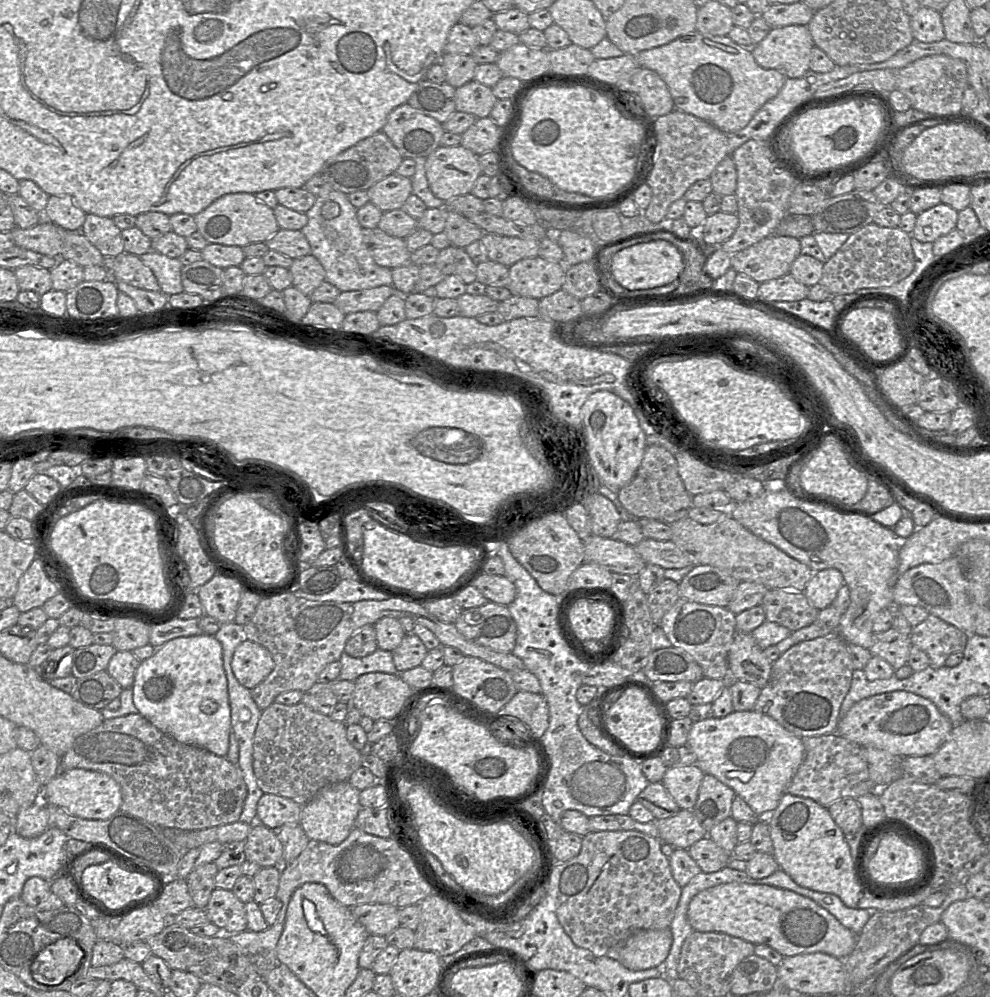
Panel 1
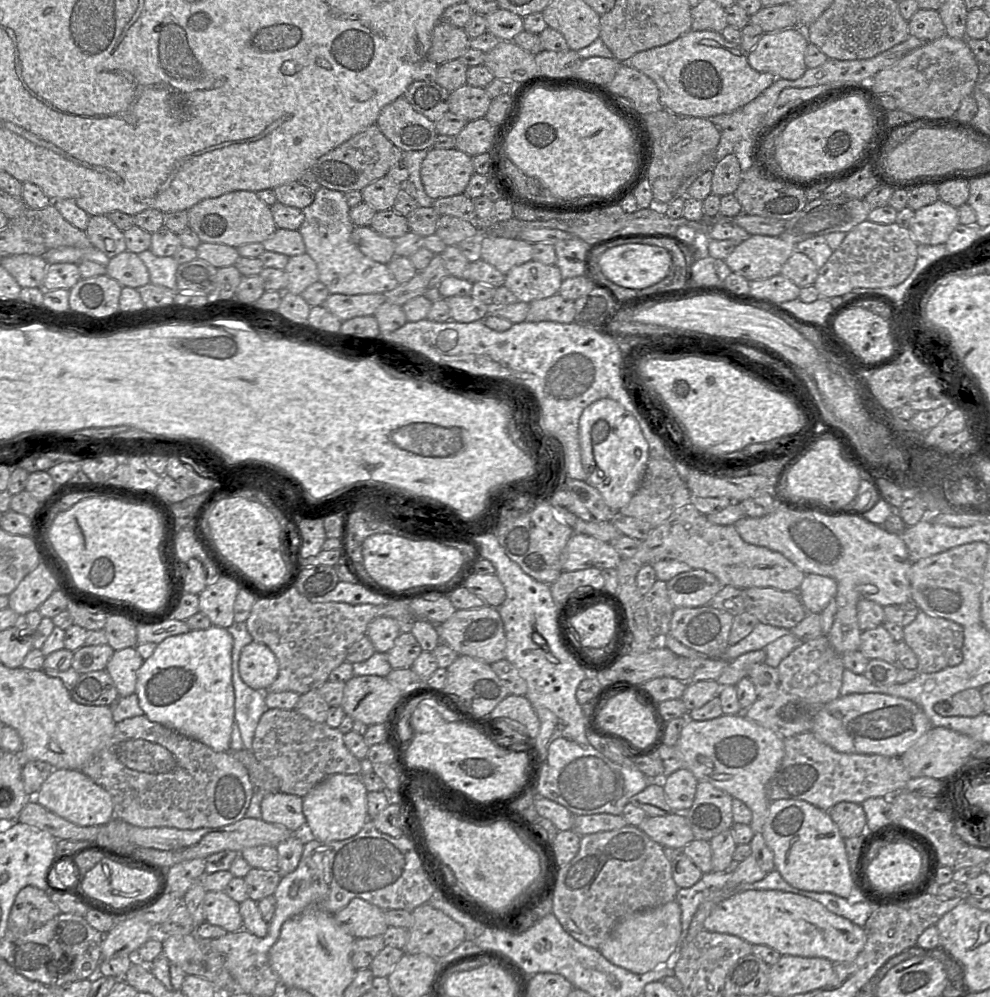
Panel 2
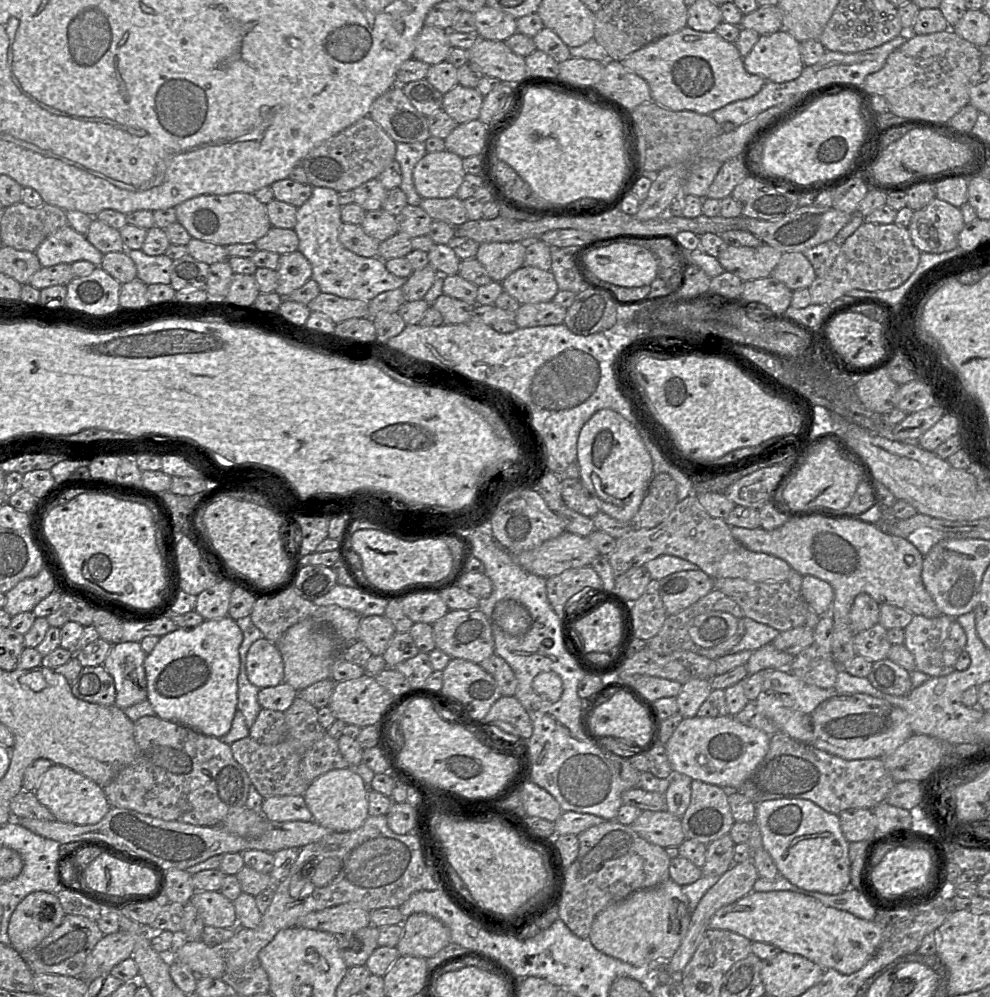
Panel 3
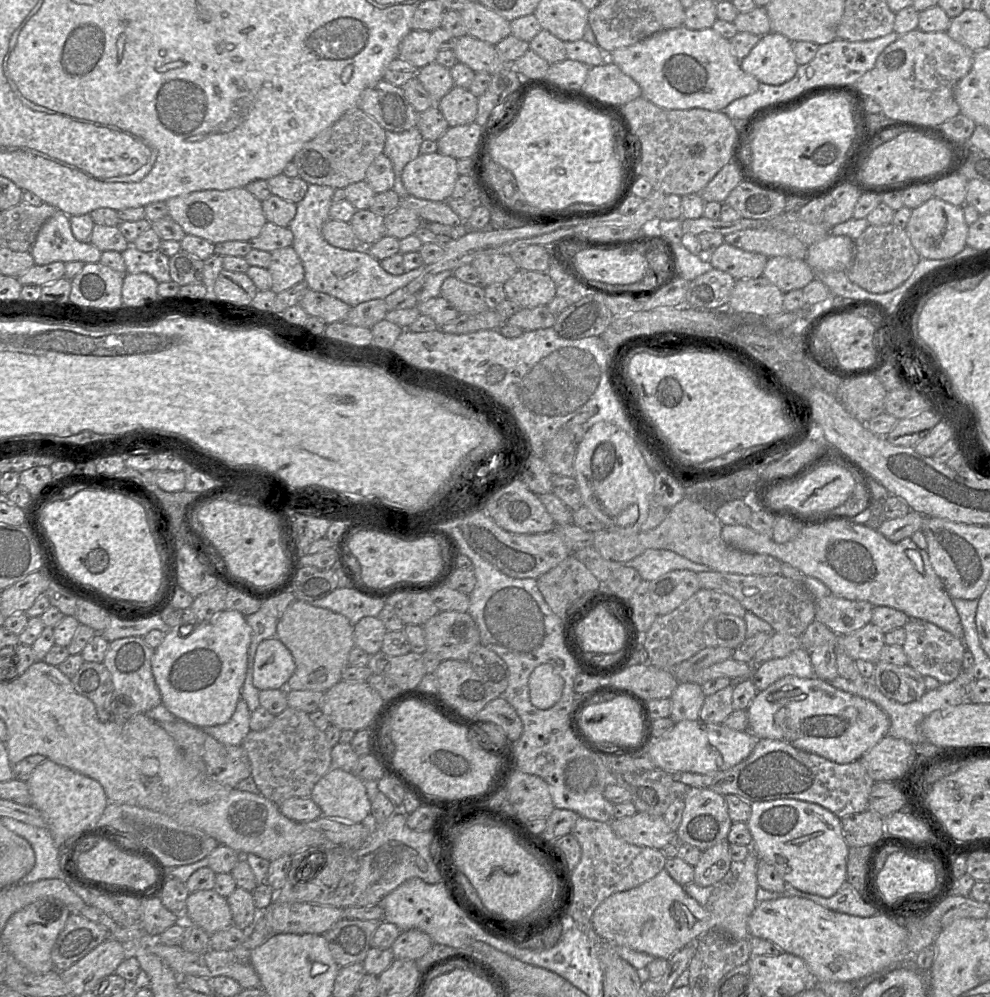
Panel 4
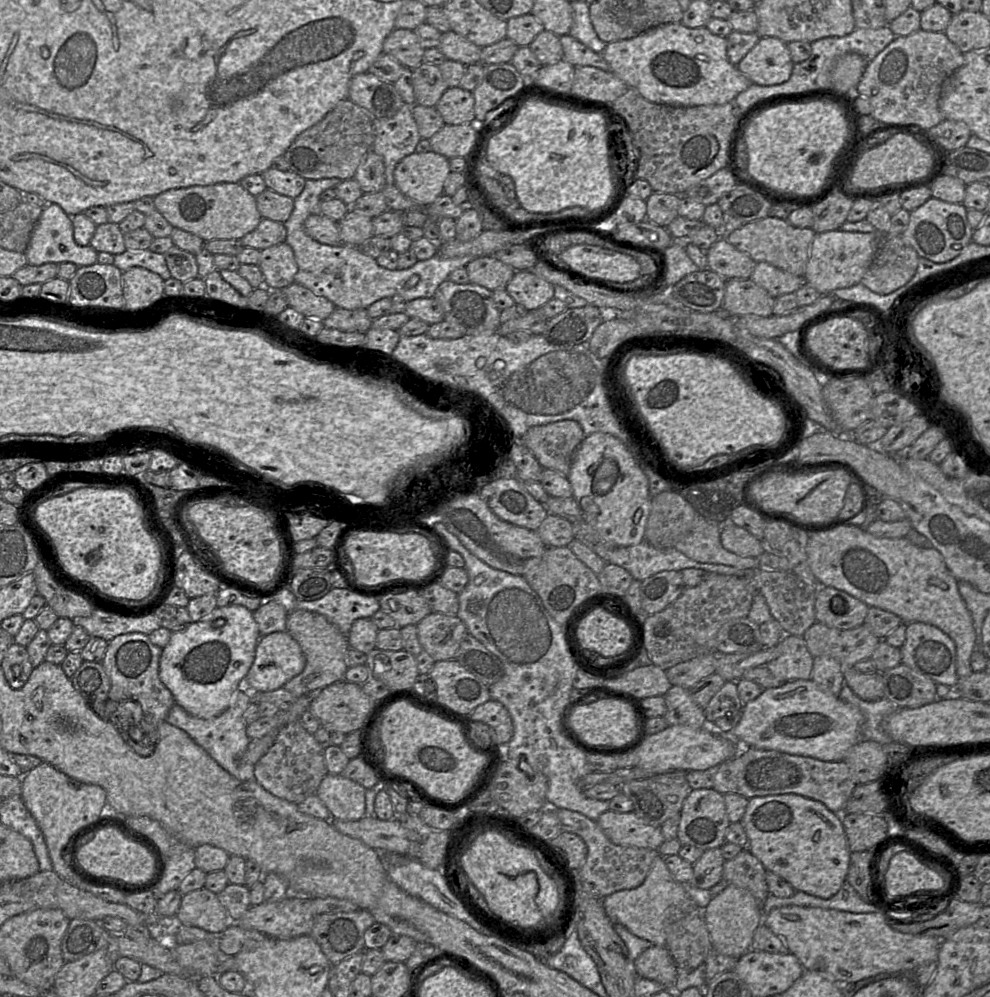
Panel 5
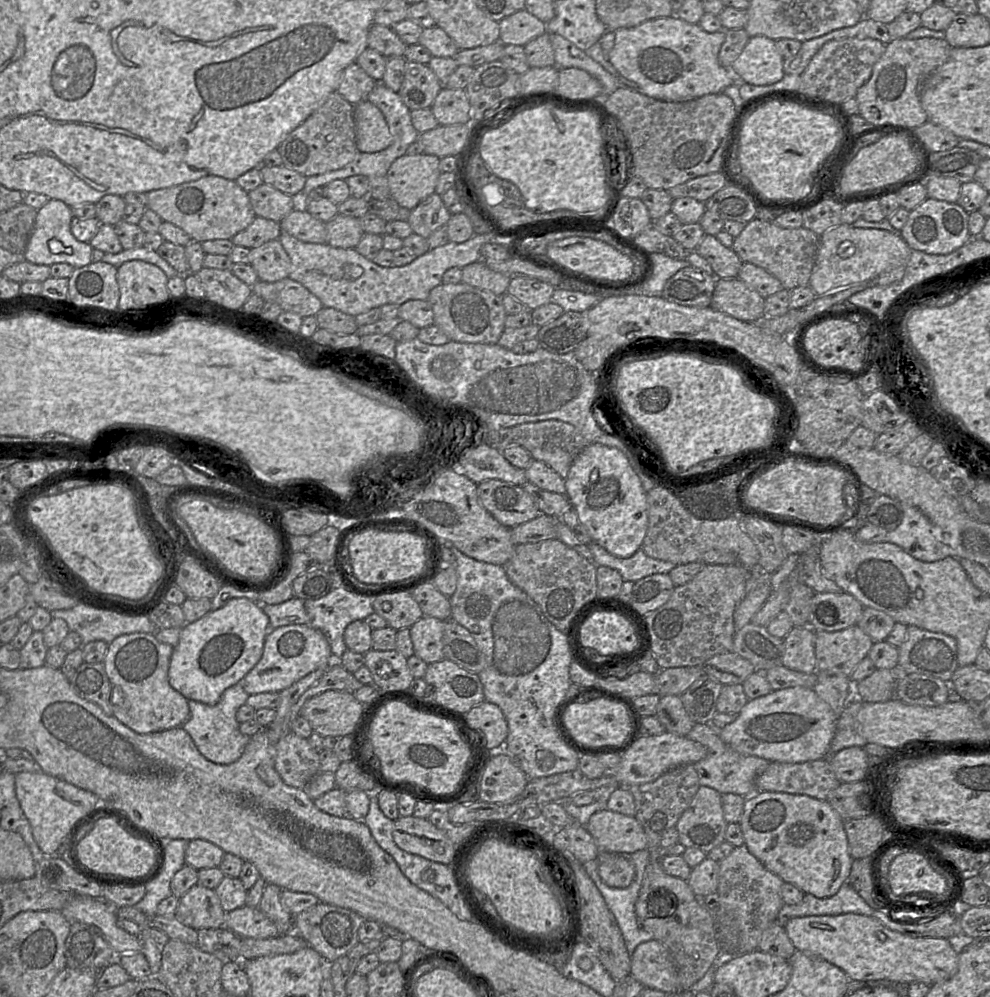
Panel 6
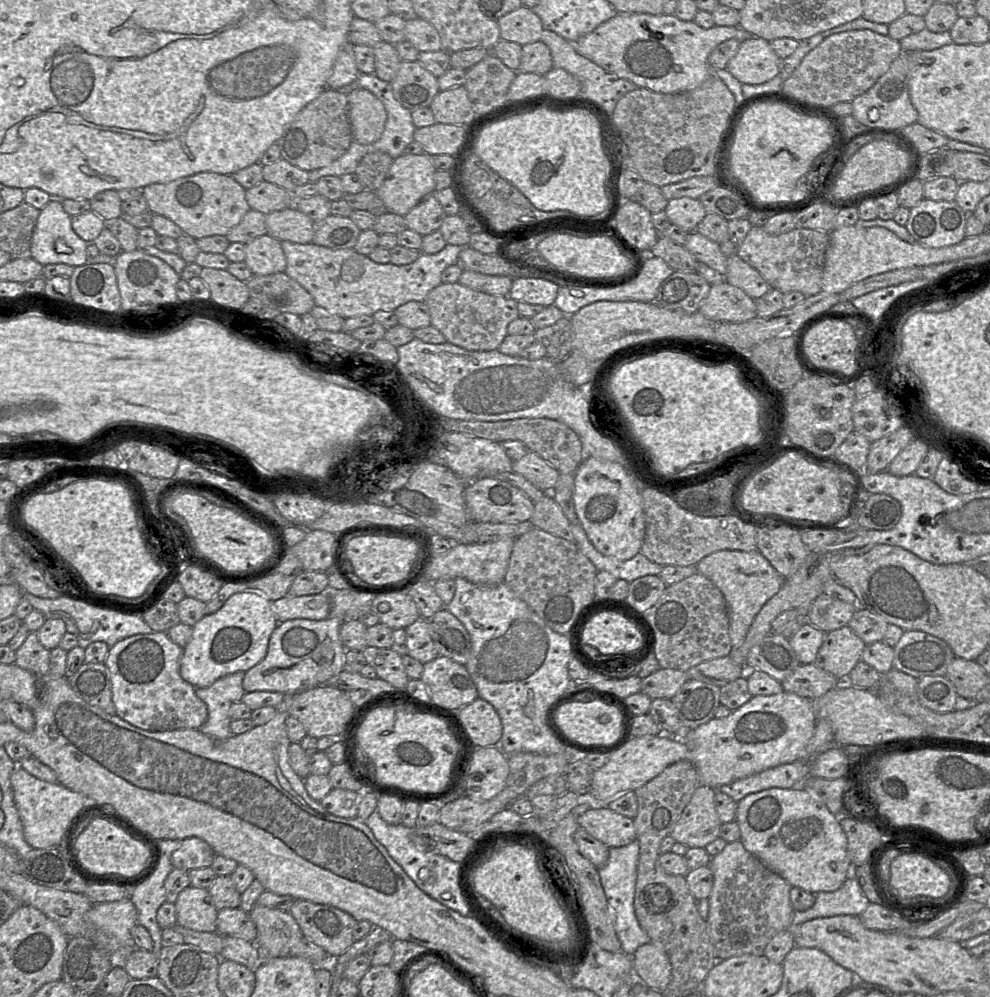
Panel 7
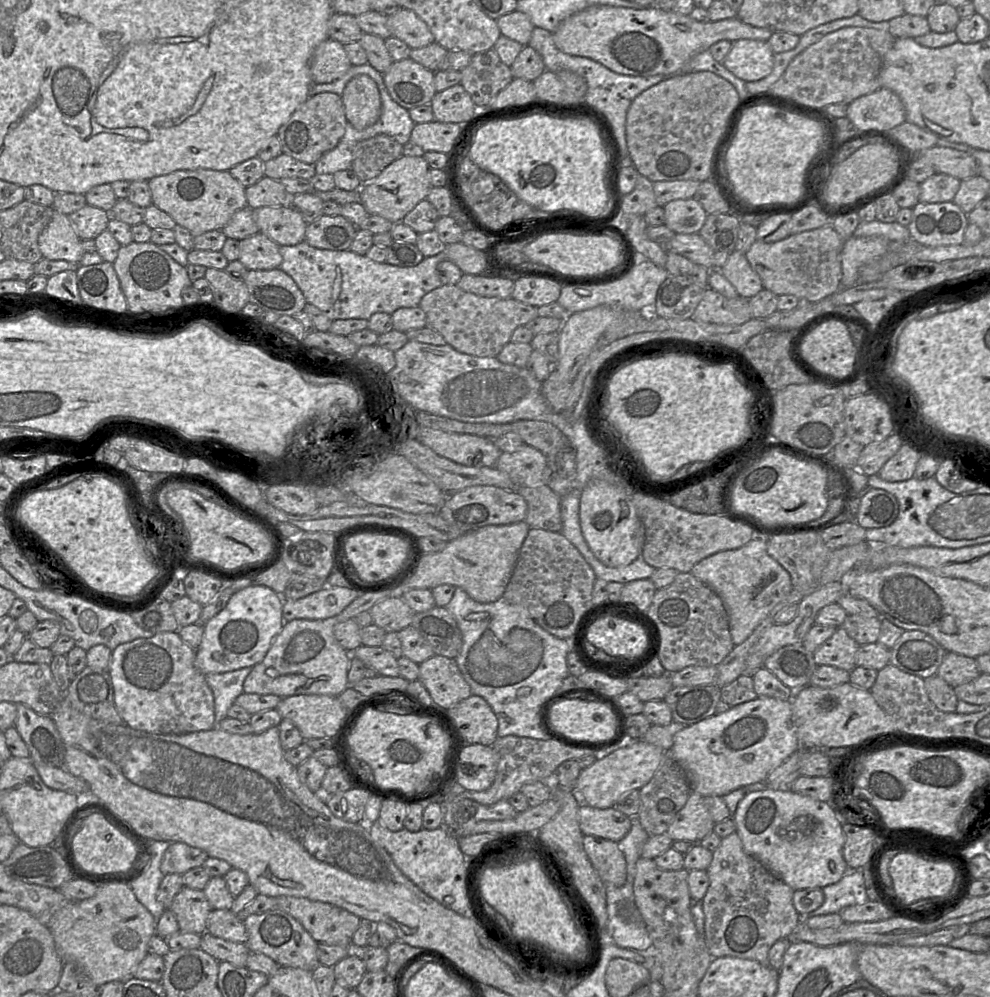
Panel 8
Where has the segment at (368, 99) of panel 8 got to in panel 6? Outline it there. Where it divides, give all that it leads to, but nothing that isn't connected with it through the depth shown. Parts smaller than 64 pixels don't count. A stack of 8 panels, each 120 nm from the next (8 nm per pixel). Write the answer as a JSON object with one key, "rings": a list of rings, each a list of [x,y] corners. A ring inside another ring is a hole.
{"rings":[[[368,100],[354,105],[354,121],[359,152],[375,153],[392,144],[393,136],[383,113]]]}

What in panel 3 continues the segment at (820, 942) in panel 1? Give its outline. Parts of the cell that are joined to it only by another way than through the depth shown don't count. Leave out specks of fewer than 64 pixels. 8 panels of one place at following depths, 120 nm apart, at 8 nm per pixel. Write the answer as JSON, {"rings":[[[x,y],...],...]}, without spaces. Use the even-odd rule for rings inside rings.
{"rings":[[[788,890],[752,891],[717,910],[710,919],[709,928],[729,930],[746,937],[751,942],[772,944],[781,951],[804,956],[823,969],[835,969],[845,975],[860,970],[873,957],[882,935],[881,928],[874,921],[858,918],[847,911],[826,906],[814,897]]]}

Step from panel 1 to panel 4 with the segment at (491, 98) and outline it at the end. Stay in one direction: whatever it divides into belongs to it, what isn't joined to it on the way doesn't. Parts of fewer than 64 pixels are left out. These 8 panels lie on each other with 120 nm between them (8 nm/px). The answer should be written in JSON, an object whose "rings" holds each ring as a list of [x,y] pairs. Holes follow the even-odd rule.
{"rings":[[[453,86],[450,91],[435,103],[450,127],[475,122],[478,112],[478,97],[468,89]]]}

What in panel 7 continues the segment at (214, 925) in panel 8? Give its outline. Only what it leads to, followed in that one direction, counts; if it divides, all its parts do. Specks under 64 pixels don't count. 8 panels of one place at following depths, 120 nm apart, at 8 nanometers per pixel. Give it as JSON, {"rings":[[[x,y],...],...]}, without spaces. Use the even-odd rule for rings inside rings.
{"rings":[[[238,908],[219,910],[216,920],[217,931],[222,936],[241,938],[255,943],[257,928],[250,914]]]}

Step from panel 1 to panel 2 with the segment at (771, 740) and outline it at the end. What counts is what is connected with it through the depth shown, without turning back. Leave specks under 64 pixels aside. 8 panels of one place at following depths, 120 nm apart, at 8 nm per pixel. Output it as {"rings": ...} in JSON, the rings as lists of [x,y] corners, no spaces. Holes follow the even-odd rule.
{"rings":[[[743,713],[723,714],[704,721],[688,719],[675,744],[682,754],[684,767],[660,782],[669,805],[674,812],[686,812],[694,802],[698,782],[707,781],[743,801],[752,812],[751,829],[754,834],[761,832],[771,802],[766,787],[784,757],[783,738],[748,719]]]}

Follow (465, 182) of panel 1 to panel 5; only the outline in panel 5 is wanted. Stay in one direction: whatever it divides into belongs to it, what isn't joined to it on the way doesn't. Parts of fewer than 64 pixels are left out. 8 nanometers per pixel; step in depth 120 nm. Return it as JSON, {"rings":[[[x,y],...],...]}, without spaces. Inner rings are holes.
{"rings":[[[433,151],[414,152],[396,165],[393,184],[420,207],[427,207],[443,194],[450,172],[445,156]]]}

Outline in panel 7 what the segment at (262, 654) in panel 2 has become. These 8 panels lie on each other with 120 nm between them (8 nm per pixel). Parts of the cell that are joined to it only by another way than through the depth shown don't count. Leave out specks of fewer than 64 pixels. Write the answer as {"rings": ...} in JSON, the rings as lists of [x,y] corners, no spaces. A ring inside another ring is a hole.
{"rings":[[[336,617],[323,620],[296,618],[279,622],[269,638],[265,657],[245,672],[242,681],[244,691],[294,695],[325,684],[344,669],[347,649],[340,639],[341,625],[341,620]]]}

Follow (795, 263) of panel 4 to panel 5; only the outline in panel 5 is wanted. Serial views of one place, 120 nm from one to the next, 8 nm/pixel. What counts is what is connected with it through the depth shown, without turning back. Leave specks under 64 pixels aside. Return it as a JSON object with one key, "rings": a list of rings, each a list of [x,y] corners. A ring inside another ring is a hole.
{"rings":[[[756,262],[750,279],[774,298],[796,292],[806,283],[804,276],[793,275],[767,262]]]}

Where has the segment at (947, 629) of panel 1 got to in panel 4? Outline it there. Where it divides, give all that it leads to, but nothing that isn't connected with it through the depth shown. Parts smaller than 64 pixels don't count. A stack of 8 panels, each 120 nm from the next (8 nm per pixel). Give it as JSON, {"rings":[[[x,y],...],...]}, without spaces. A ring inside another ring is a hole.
{"rings":[[[909,618],[903,627],[906,632],[903,649],[909,666],[923,676],[934,677],[941,684],[949,683],[958,677],[962,671],[962,661],[966,651],[963,639],[955,637],[931,622],[918,618]]]}

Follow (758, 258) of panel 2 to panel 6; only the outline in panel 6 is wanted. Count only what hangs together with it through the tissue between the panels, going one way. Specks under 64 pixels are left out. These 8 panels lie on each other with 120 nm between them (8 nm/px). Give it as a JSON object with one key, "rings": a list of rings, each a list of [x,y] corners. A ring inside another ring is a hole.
{"rings":[[[705,234],[696,251],[713,269],[715,278],[738,278],[743,264],[732,248],[724,246],[715,236]]]}

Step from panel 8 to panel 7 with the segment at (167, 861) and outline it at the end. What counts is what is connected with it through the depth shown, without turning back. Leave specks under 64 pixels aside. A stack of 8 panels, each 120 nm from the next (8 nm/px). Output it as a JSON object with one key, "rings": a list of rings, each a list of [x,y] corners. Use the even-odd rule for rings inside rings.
{"rings":[[[192,837],[184,839],[181,847],[173,852],[172,865],[175,869],[188,872],[210,867],[215,857],[216,854],[205,841]]]}

